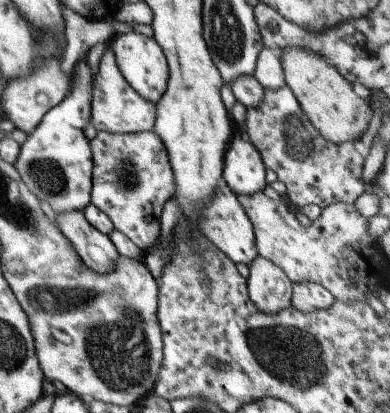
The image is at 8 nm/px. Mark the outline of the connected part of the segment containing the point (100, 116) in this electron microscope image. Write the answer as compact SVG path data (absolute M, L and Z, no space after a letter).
M106 46L98 66L98 72L93 76L93 97L91 100L91 123L98 132L109 133L139 133L152 131L156 122L157 105L146 100L136 92L128 82L115 61L114 51Z

